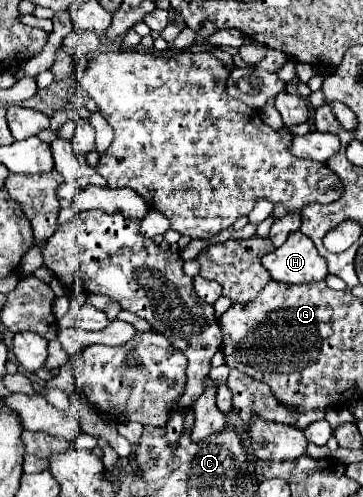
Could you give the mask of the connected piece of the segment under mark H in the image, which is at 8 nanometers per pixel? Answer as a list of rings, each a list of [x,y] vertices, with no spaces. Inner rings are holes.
[[[301,231],[291,233],[279,249],[267,253],[263,267],[275,281],[289,285],[323,281],[327,277],[327,263]]]

